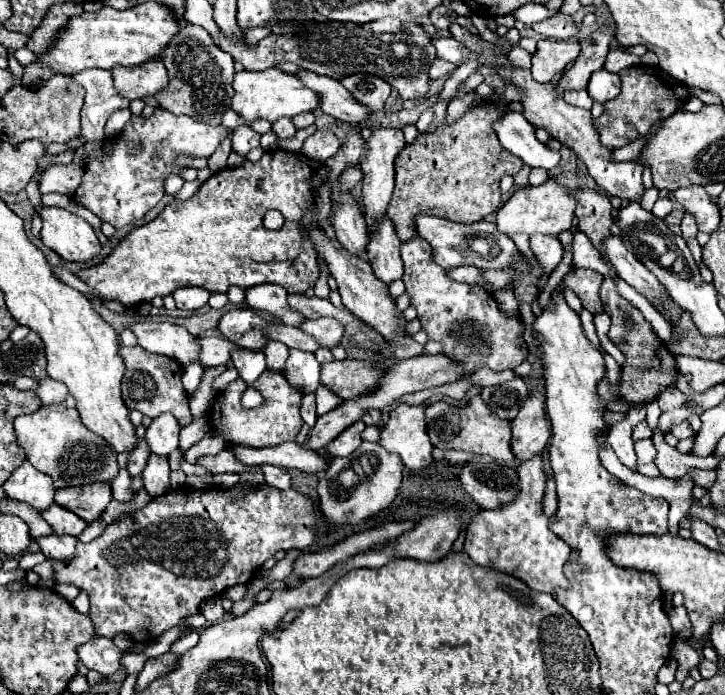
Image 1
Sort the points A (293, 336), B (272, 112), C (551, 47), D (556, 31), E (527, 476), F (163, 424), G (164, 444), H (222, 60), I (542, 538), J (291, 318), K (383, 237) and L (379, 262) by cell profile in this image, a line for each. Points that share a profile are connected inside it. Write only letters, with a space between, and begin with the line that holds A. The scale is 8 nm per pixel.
A
B
C
D
E I
F G
H
J
K L

